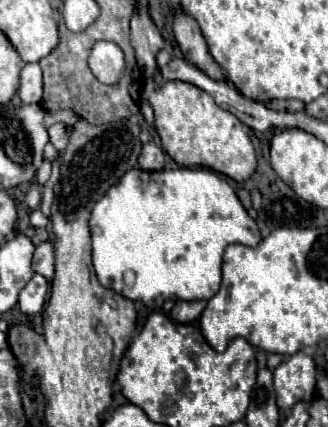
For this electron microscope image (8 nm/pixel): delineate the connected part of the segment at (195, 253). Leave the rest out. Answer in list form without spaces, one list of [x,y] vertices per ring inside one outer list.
[[[177,168],[163,171],[149,171],[149,181],[145,179],[147,173],[141,169],[131,169],[127,171],[113,187],[109,187],[109,191],[95,203],[91,217],[89,217],[89,229],[91,229],[91,243],[93,243],[93,269],[97,273],[97,279],[103,287],[113,289],[115,293],[131,299],[131,301],[141,301],[149,311],[161,311],[165,301],[201,301],[201,299],[211,299],[221,285],[221,259],[223,259],[223,251],[227,245],[231,243],[247,243],[247,245],[257,245],[261,241],[257,223],[247,215],[247,211],[243,209],[241,201],[237,199],[235,191],[231,189],[231,185],[219,177],[219,173],[207,168]]]

